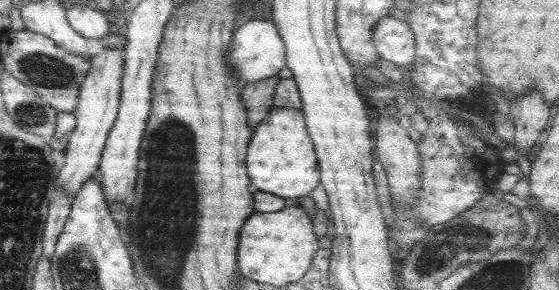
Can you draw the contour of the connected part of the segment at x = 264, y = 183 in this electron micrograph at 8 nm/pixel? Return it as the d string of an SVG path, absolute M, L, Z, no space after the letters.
M273 109L269 115L253 129L253 137L245 153L245 171L251 183L251 211L255 213L275 213L289 205L289 199L299 199L309 195L319 185L317 157L313 143L305 129L305 119L301 111L293 109Z

